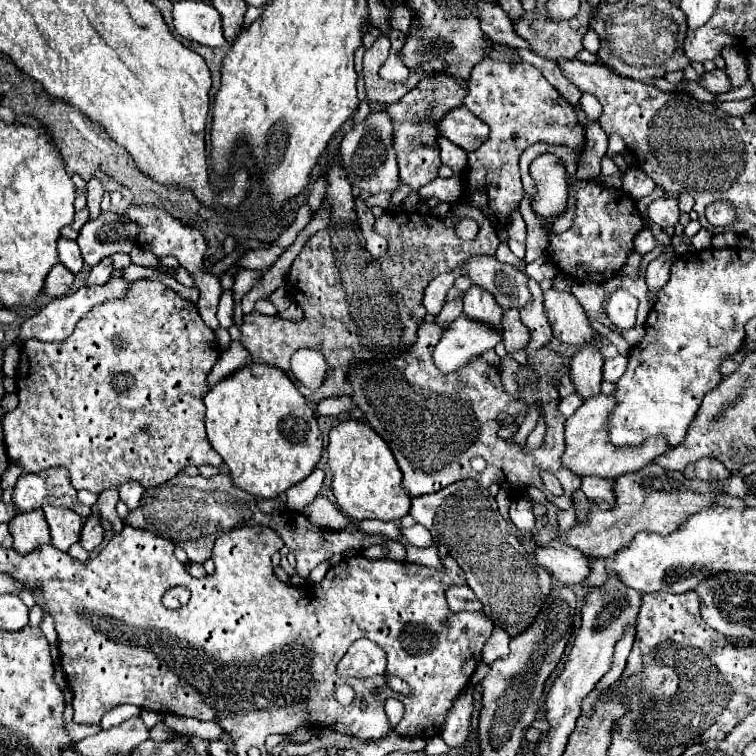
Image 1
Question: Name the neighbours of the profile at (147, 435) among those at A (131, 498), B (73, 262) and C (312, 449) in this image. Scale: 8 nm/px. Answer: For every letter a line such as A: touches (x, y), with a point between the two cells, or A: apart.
A: touches (130, 481)
B: apart
C: touches (206, 431)

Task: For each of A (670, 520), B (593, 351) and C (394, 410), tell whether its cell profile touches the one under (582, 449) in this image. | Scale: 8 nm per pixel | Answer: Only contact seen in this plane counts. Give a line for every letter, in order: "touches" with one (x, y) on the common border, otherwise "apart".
A: touches (633, 472)
B: touches (592, 395)
C: touches (563, 453)

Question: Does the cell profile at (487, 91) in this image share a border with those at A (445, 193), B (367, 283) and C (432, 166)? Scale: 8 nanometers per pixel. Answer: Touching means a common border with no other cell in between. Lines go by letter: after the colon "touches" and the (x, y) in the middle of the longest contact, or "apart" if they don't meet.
A: touches (462, 187)
B: touches (481, 213)
C: touches (465, 92)

